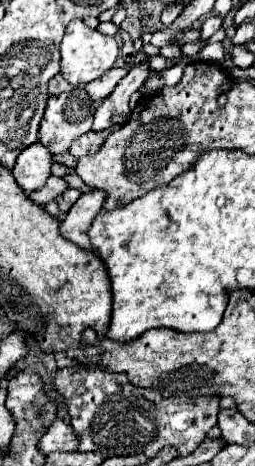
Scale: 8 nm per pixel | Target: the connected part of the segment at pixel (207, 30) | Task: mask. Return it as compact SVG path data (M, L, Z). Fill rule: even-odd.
M210 16L210 18L206 18L206 22L202 24L202 30L200 30L200 38L202 38L202 40L208 40L220 26L222 26L222 18L220 18L220 16Z

